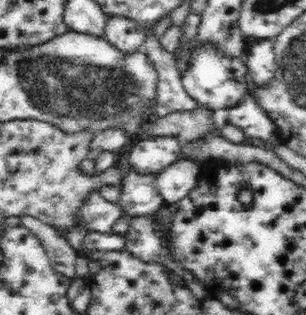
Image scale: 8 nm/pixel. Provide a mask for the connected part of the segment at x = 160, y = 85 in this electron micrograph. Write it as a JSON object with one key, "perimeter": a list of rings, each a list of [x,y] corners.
{"perimeter":[[[151,28],[145,30],[147,36],[143,51],[146,52],[147,59],[157,72],[155,90],[157,105],[154,107],[154,115],[166,116],[173,112],[208,109],[203,108],[185,91],[180,80],[181,72],[173,53],[161,48],[159,39],[151,35]]]}

